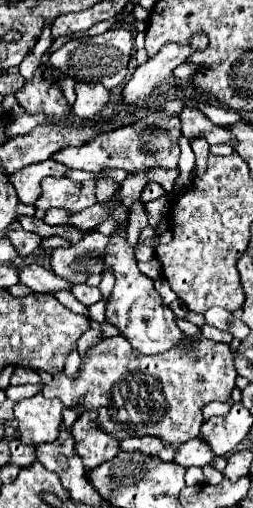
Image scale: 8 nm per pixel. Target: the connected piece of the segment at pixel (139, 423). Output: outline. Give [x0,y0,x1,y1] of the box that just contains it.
[43,334,237,444]

